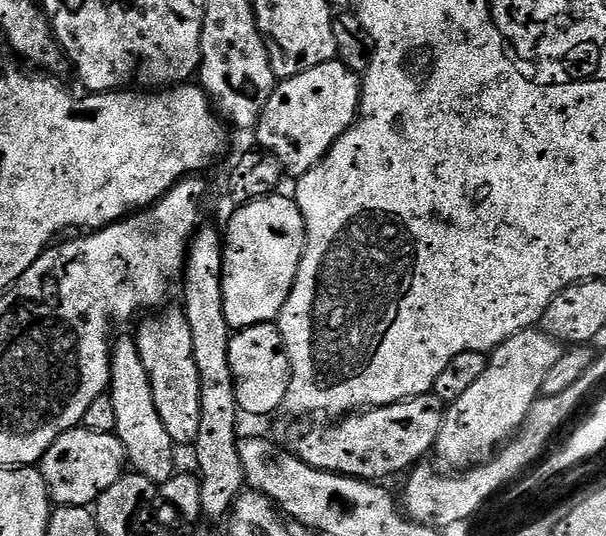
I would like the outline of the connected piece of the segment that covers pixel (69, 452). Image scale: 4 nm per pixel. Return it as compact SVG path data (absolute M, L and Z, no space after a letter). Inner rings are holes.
M74 428L68 430L66 434L59 435L55 444L47 448L39 463L45 486L49 489L50 499L57 506L86 508L92 507L97 497L115 480L121 478L126 466L125 449L116 433L91 432L84 428Z

